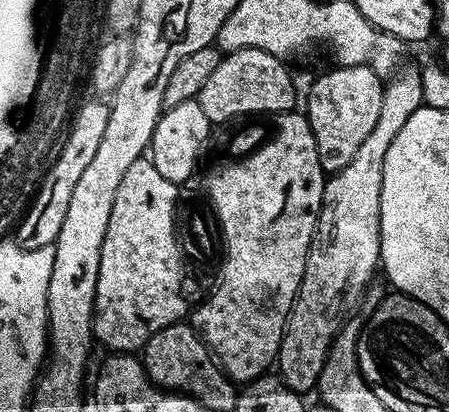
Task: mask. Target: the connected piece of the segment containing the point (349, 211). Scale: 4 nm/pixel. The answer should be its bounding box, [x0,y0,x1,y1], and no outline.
[275,64,423,395]

